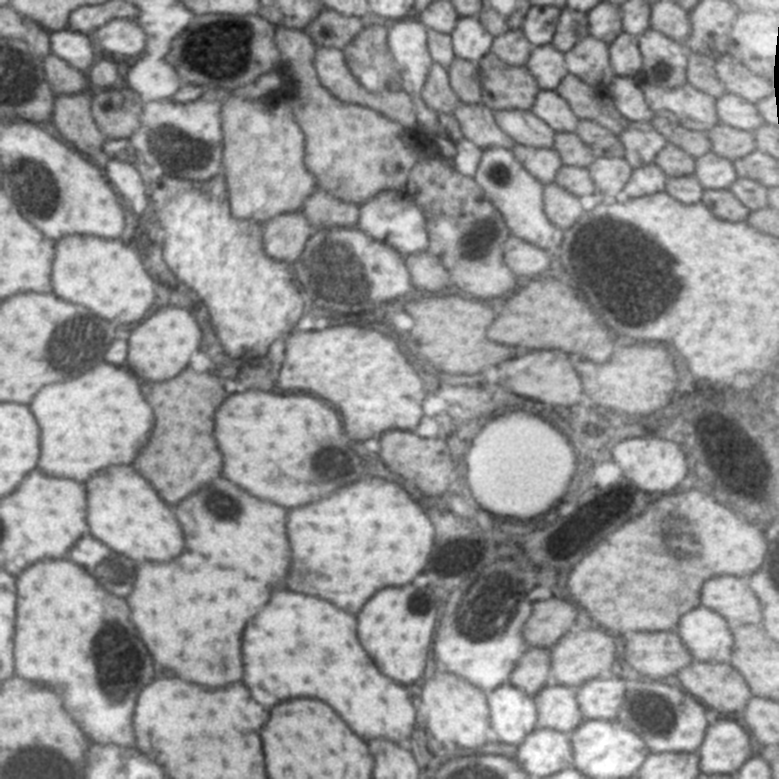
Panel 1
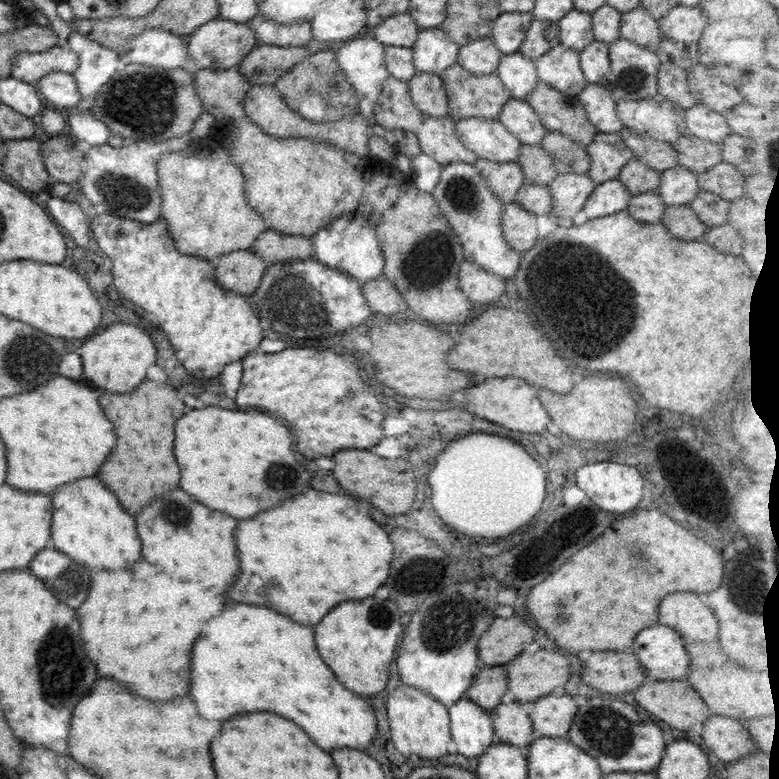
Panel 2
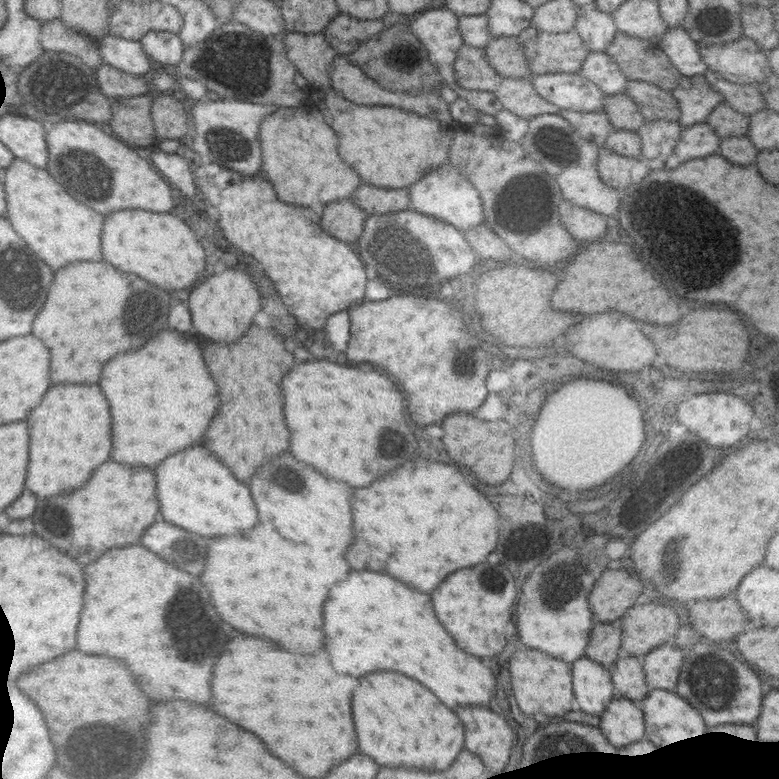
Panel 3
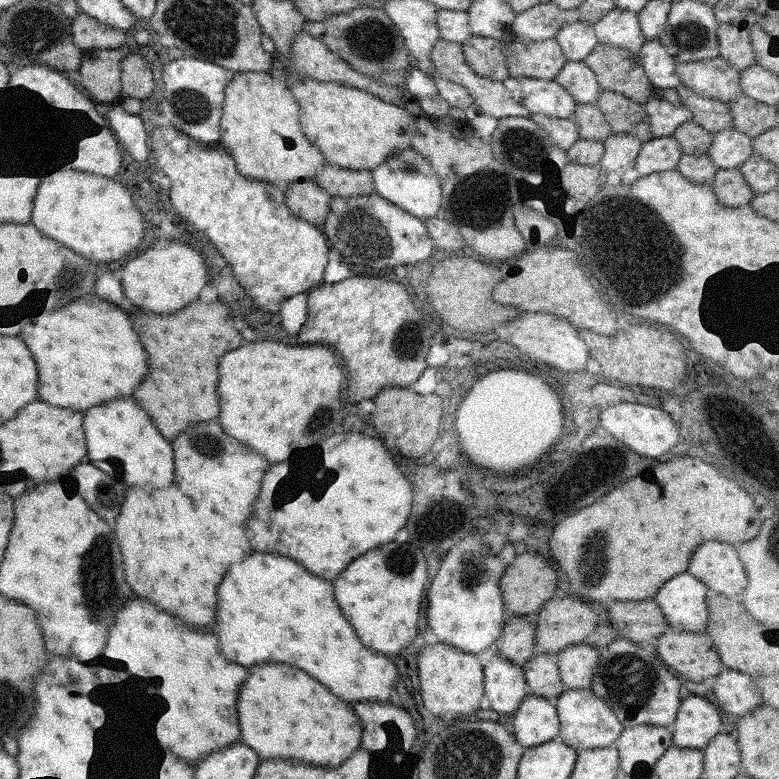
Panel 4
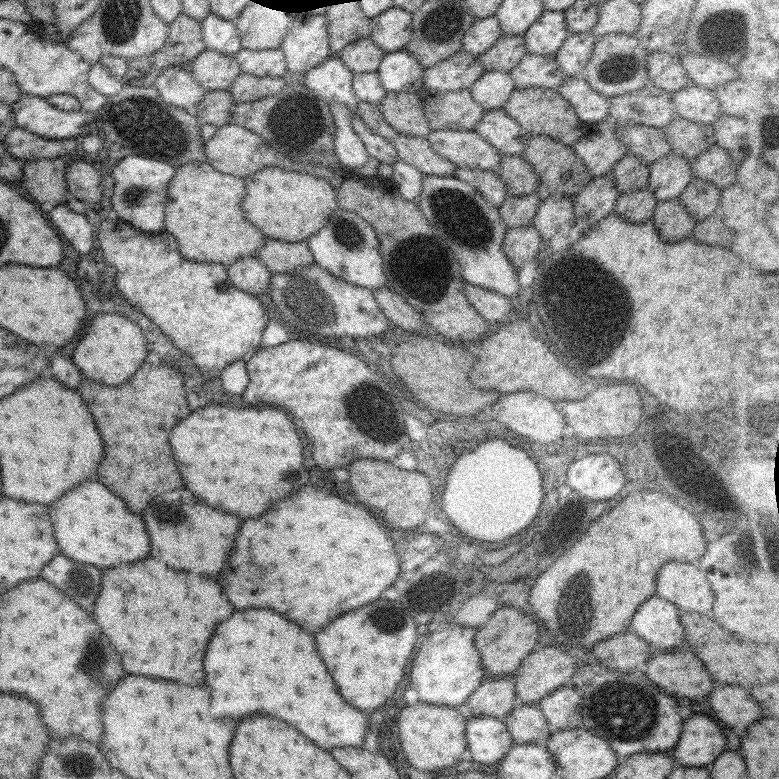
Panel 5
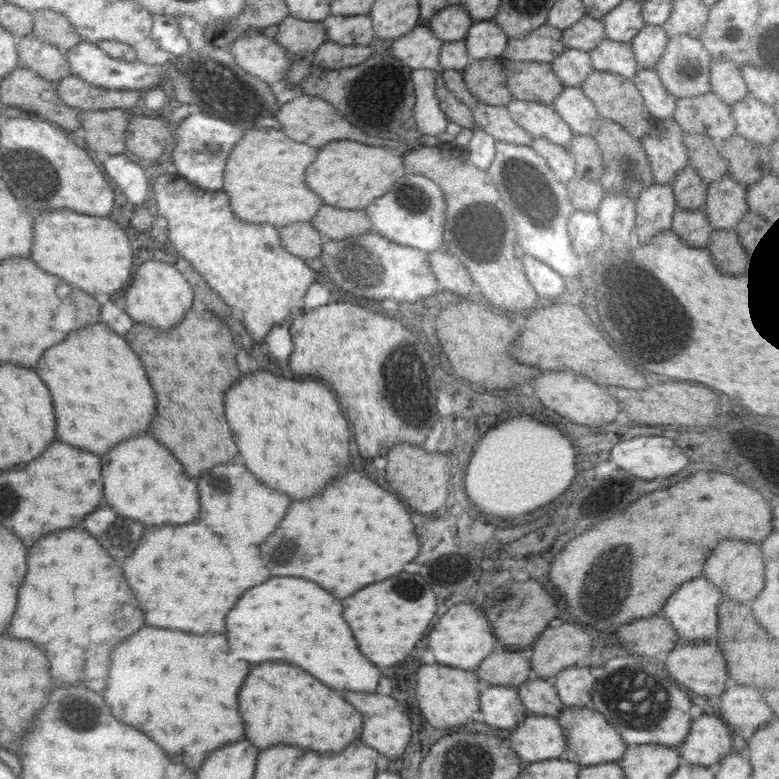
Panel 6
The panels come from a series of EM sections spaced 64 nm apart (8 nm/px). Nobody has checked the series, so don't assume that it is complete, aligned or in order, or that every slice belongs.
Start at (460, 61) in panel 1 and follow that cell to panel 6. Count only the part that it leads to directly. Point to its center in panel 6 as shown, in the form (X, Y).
(485, 79)

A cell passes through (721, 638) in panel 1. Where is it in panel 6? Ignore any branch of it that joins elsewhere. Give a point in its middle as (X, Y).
(694, 607)

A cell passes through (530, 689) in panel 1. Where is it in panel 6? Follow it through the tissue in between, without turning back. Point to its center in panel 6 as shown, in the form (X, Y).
(501, 669)

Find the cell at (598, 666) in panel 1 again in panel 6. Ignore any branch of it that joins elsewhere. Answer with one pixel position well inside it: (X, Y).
(558, 648)

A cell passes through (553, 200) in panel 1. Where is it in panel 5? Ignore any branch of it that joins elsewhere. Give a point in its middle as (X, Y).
(520, 245)

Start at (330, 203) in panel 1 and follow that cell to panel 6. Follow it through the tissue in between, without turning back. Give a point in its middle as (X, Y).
(337, 224)

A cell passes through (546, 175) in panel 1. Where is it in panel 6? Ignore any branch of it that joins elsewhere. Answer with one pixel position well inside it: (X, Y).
(560, 161)

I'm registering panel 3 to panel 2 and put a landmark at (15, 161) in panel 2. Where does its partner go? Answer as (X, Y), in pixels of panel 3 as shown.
(119, 118)

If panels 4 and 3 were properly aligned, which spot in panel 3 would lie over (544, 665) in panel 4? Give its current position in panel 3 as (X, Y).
(627, 668)

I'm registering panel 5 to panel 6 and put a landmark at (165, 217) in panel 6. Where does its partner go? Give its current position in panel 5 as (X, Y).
(113, 264)

